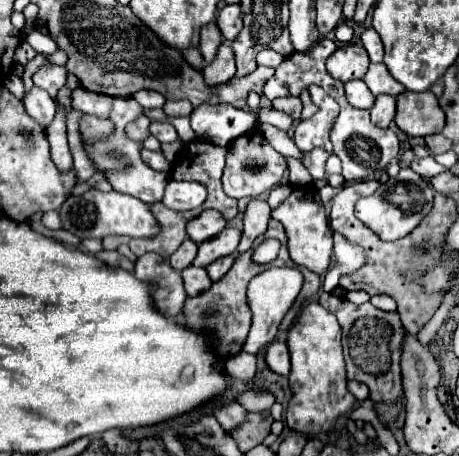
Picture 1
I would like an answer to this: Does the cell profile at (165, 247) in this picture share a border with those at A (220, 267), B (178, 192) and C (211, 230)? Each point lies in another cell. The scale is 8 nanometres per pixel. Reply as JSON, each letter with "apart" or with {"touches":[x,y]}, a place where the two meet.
{"A":"apart","B":{"touches":[179,210]},"C":{"touches":[190,219]}}

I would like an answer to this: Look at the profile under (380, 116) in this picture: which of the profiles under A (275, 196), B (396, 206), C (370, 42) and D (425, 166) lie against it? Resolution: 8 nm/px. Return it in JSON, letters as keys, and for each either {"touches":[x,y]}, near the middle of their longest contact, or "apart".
{"A":"apart","B":"apart","C":"apart","D":"apart"}

